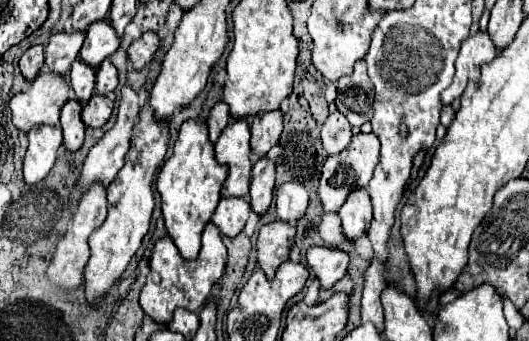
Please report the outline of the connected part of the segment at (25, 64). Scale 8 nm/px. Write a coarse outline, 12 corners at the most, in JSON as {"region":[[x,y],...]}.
{"region":[[31,46],[19,60],[21,74],[33,80],[43,66],[43,46]]}

